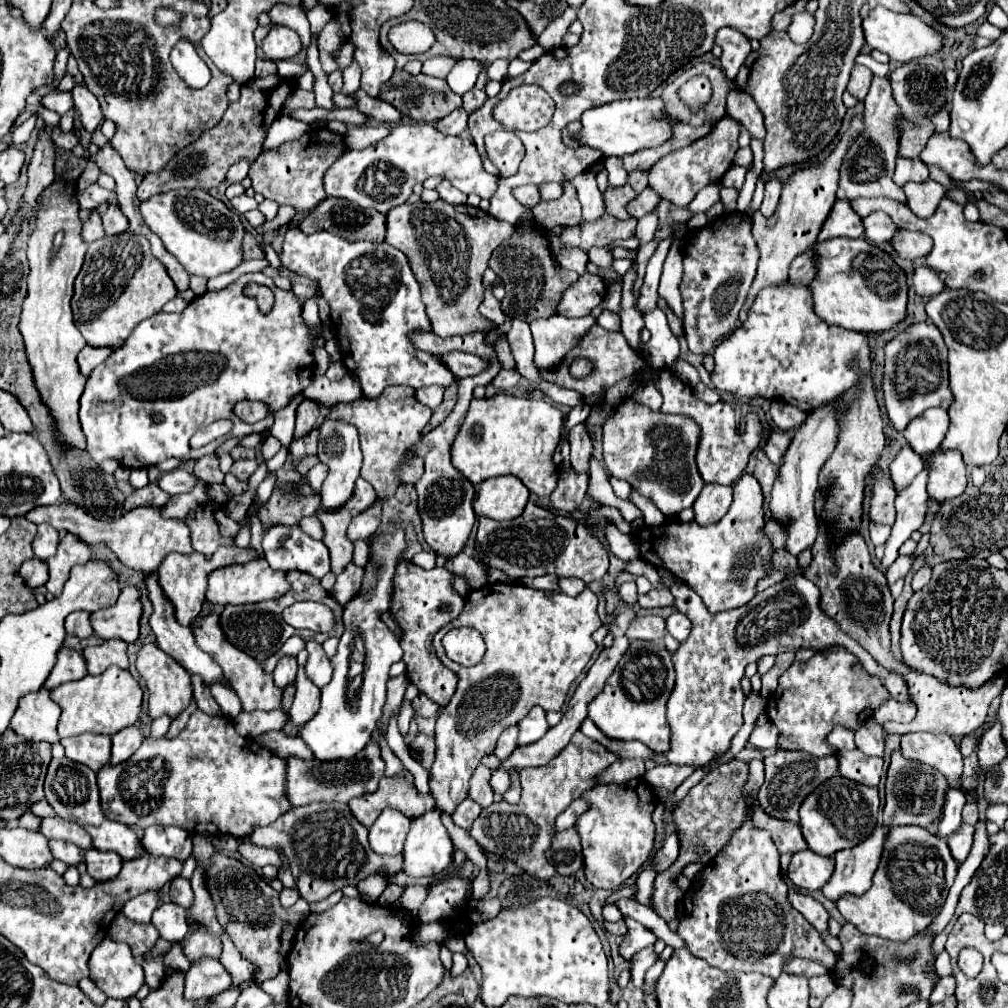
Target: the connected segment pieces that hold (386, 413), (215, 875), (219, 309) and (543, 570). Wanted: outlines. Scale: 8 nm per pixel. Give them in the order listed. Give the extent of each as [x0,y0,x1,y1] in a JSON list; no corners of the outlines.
[[327,387,431,499],[193,835,309,983],[79,273,325,469],[475,503,631,583]]

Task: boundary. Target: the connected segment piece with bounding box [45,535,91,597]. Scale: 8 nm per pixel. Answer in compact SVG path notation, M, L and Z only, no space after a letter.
M65 535L59 543L57 553L47 561L49 565L49 581L45 583L47 591L57 597L65 581L69 579L71 567L87 563L89 559L91 559L91 547L85 545L83 541L77 541L75 535Z

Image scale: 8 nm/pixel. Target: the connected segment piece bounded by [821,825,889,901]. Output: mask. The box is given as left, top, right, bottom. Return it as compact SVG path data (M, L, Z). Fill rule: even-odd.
M879 825L867 841L847 851L835 853L835 875L831 877L831 883L821 889L829 901L837 901L845 893L863 895L871 887L887 833L889 827Z

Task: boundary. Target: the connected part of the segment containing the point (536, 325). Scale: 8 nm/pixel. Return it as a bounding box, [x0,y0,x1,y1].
[529,315,595,367]

